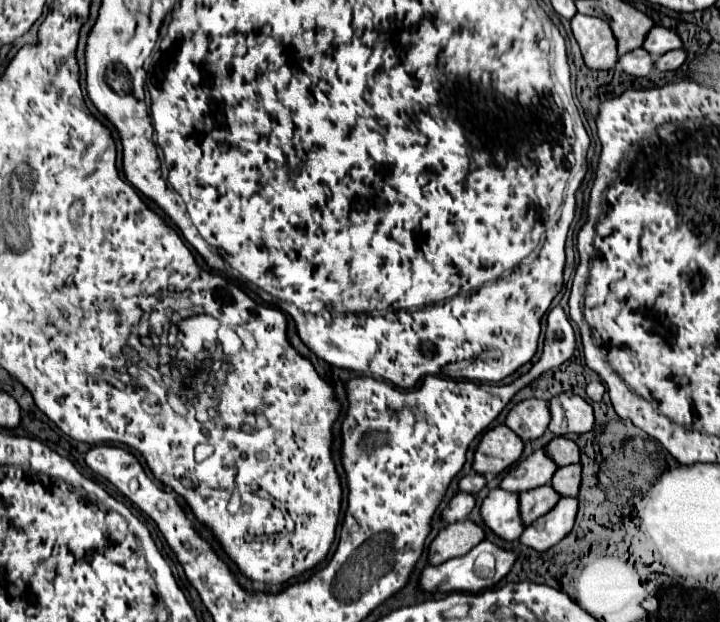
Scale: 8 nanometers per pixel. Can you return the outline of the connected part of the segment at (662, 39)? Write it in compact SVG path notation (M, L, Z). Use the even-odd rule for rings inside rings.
M653 27L653 31L649 31L645 43L643 43L643 49L647 49L655 59L659 59L663 53L667 51L673 51L673 49L681 49L683 47L683 41L681 37L671 31L671 29L665 29L665 27Z

